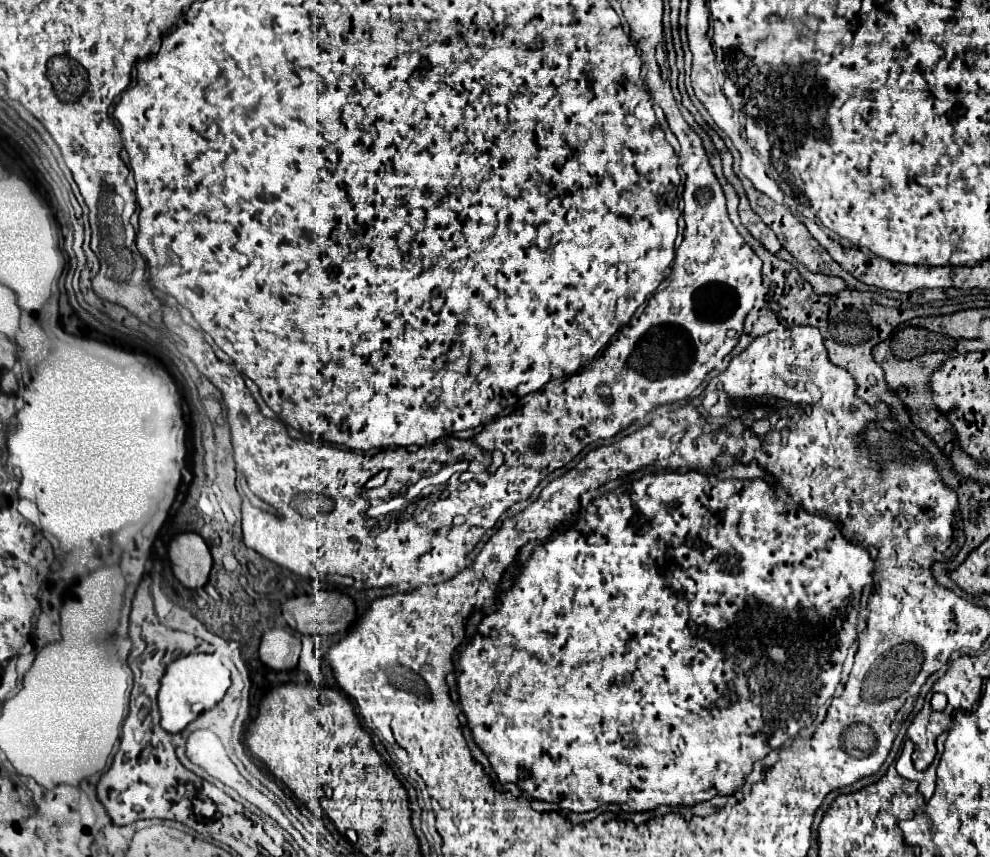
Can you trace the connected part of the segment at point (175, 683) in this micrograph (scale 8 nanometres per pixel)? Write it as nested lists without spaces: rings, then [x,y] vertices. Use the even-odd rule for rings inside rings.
[[[187,654],[167,666],[159,688],[159,712],[161,728],[165,732],[181,732],[201,712],[213,708],[231,686],[229,670],[213,654]]]

